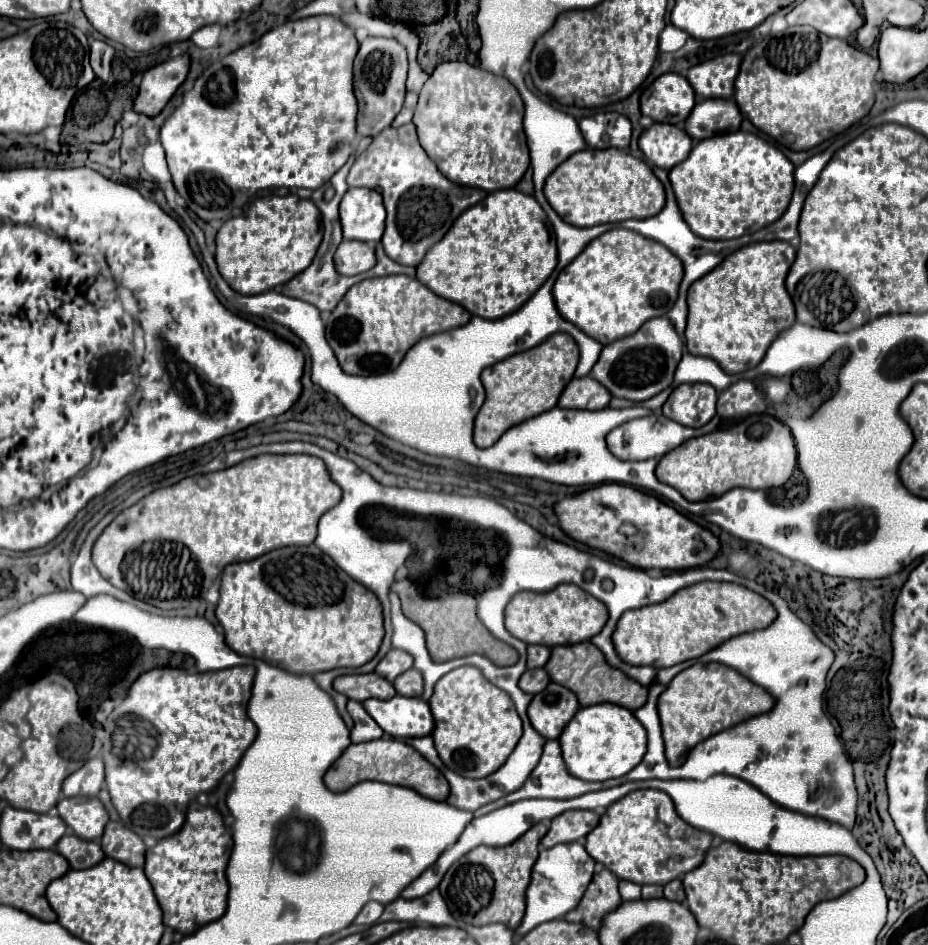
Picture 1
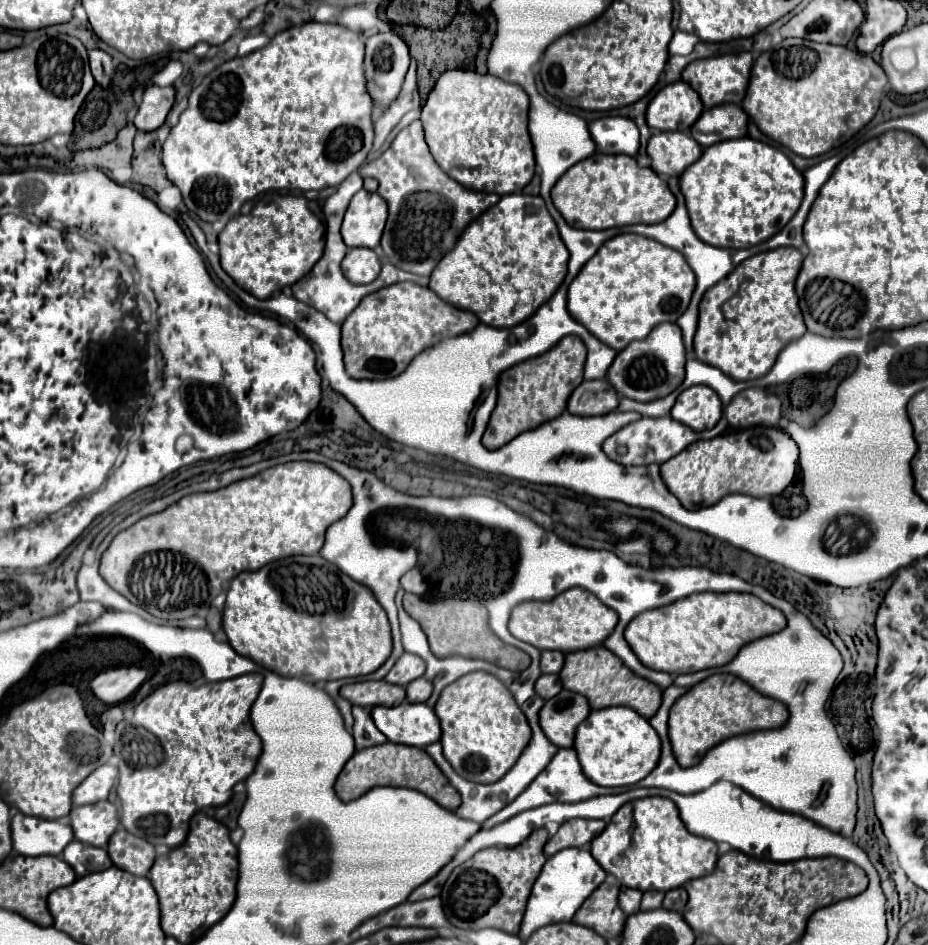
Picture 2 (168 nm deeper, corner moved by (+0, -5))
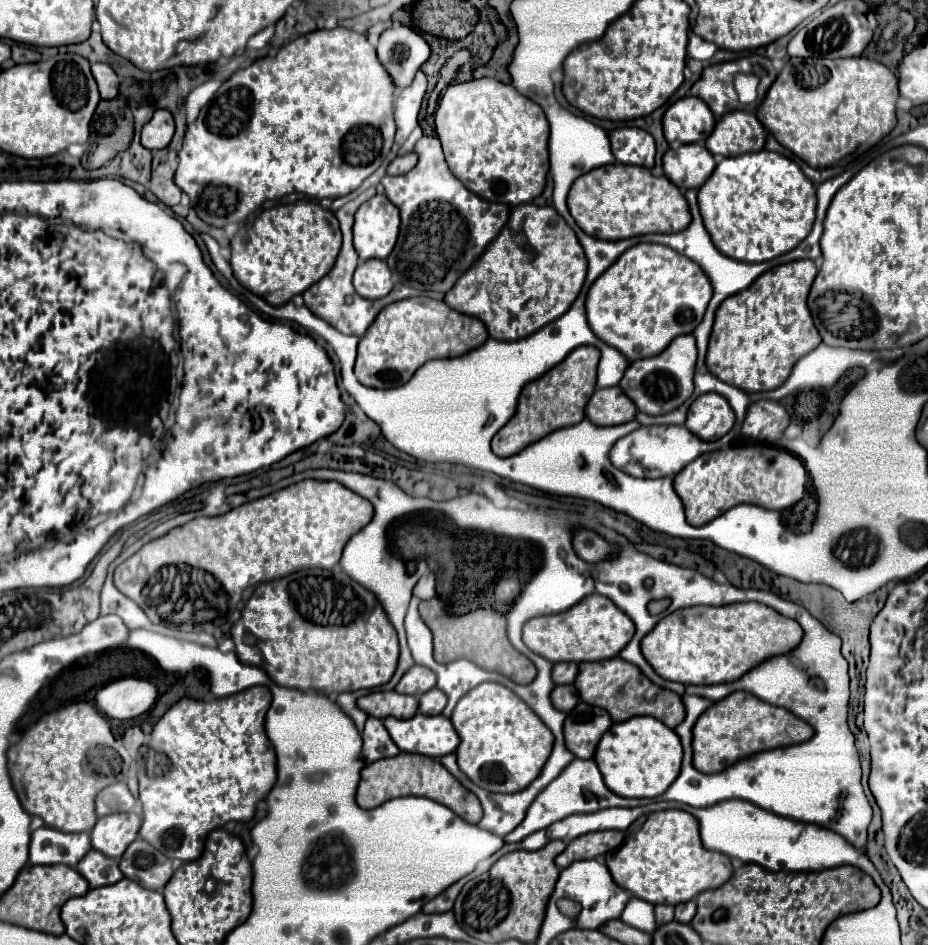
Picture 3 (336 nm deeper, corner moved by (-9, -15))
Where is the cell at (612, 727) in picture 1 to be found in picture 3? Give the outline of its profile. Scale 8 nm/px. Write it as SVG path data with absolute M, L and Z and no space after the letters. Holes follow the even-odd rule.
M633 716L613 724L595 748L595 762L611 792L625 798L655 798L663 794L681 768L679 736L653 716Z

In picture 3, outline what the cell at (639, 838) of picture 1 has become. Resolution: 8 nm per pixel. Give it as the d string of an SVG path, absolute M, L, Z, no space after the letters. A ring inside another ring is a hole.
M683 810L651 812L635 820L625 830L623 844L615 852L605 854L605 864L621 888L651 904L667 902L671 906L725 884L733 874L729 856L703 848L697 820Z

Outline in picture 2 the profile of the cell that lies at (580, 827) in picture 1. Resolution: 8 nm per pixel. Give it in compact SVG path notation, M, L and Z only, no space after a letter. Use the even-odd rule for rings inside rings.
M576 818L576 820L564 822L560 826L560 830L546 842L544 854L552 856L558 850L564 850L564 848L570 848L570 846L586 846L604 828L606 828L604 820L582 820L582 818Z

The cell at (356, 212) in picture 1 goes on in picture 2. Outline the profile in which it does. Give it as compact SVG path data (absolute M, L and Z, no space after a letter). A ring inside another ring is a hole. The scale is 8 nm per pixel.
M360 190L350 200L342 222L342 238L344 244L376 248L380 244L380 236L388 218L388 204L380 194Z

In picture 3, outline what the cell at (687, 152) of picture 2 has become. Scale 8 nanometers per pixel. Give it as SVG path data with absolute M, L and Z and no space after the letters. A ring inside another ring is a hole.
M683 144L679 150L667 150L663 156L665 176L681 190L699 188L713 172L713 154L699 144Z

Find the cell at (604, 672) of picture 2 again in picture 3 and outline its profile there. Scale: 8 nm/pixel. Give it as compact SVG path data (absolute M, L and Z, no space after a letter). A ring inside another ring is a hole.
M609 658L603 662L581 662L579 676L575 680L575 688L579 690L579 696L583 702L601 706L603 710L609 712L613 722L649 714L649 716L661 720L663 724L667 724L669 728L675 728L685 718L685 708L683 708L681 696L677 696L671 690L651 684L637 666L633 666L621 658ZM619 698L625 702L625 706L619 706L621 704Z

